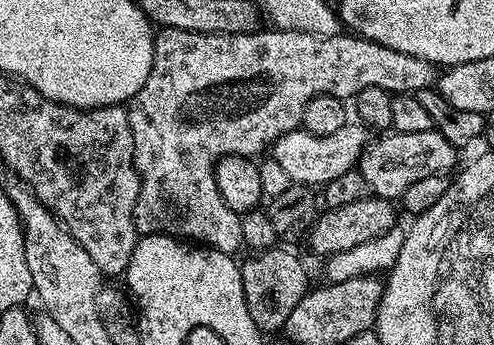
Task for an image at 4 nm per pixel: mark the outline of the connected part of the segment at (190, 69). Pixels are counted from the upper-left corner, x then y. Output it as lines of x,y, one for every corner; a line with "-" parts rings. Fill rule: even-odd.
163,27
155,34
154,37
154,56
152,57
152,69
148,73
148,81
144,81
144,85
138,92
134,94
133,99
128,103
128,114
130,117
130,128
132,129
132,141
134,142
134,167
138,170
138,179
142,183
140,185
140,193
138,194
138,200
136,201
136,209
134,210
134,224
138,230
139,236
143,235
172,235
175,237
181,237
186,241
193,241
198,245
205,245
214,248
215,251
223,251
226,255
234,255
237,252
237,247
243,246
242,234
240,233
240,221
242,220
239,212
228,209
228,205
224,201
224,197
220,195
220,189
216,185
216,173
214,168
217,167
218,162
226,155
249,155
251,157
258,157
263,154
262,150
269,148
280,137
284,137
290,131
297,131
302,126
302,118
304,117
304,105
308,105
308,101
312,101
312,97
317,95
335,95
337,99
343,101
349,100
351,97
360,93
360,89
368,89
369,87
380,87
385,91
391,92
394,95
408,95
411,93
422,93
425,87
433,88
436,83
436,67
435,64
424,61
420,57
412,57
408,53
400,53
396,49
391,47
385,47
379,43
374,43
370,39
363,39
354,33
343,33
336,36
316,36
308,32
296,32
296,31
282,31
277,29
259,29
257,31
248,32
246,34
239,35
209,35
208,33
192,33
188,29
176,29
175,27

